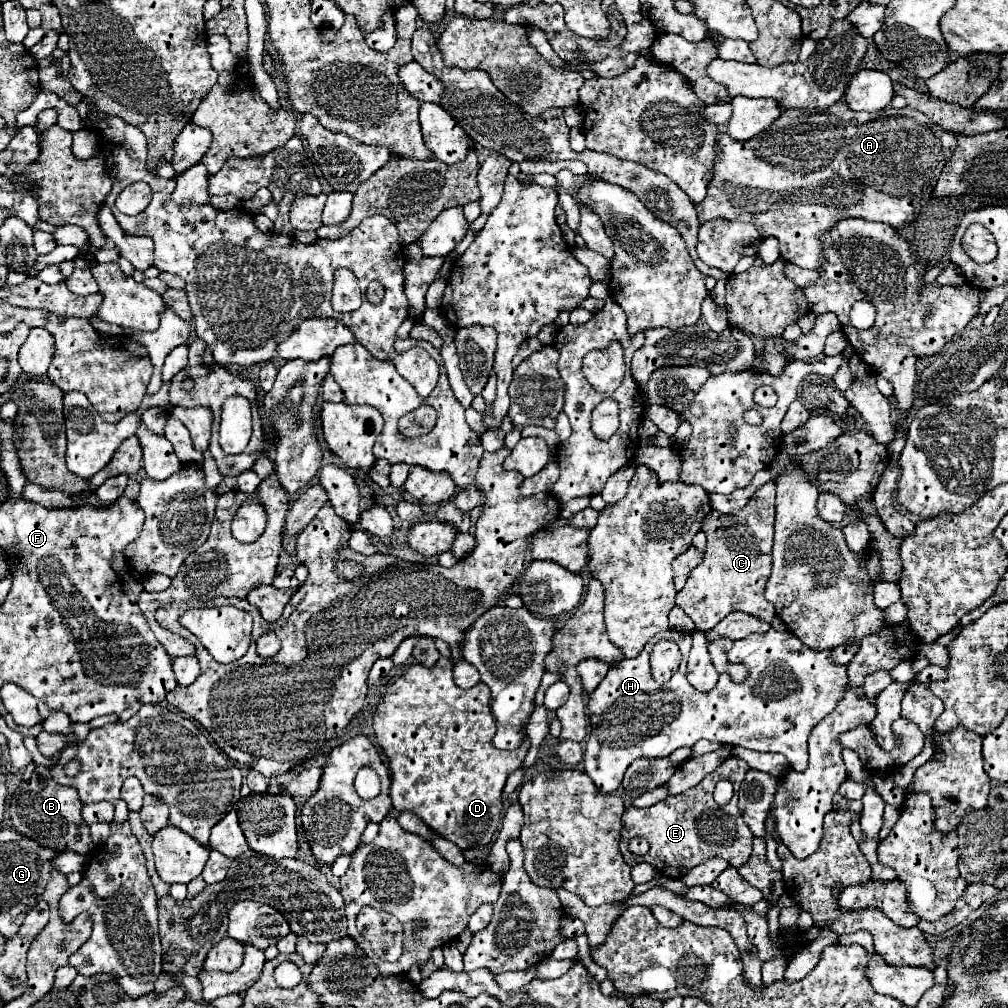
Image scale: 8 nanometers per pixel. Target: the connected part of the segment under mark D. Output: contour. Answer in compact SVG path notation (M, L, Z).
M439 658L433 668L415 664L403 676L399 676L391 684L389 694L385 694L377 704L377 714L373 720L375 738L391 768L389 796L395 810L411 810L431 830L457 844L461 850L487 846L491 842L501 822L501 794L505 780L513 770L523 766L523 758L529 750L529 744L523 744L519 750L497 750L493 746L491 740L495 736L495 720L489 700L491 692L485 684L477 684L469 690L459 688L453 682L453 662L449 658Z

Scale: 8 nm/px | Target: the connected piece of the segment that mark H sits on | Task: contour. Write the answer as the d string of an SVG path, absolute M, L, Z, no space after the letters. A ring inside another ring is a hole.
M769 628L767 634L751 634L743 640L737 640L729 652L731 662L741 662L749 670L749 676L741 682L735 684L729 674L719 676L719 684L715 686L713 692L703 694L697 692L687 680L685 680L685 668L692 647L692 638L688 634L673 632L673 630L663 630L653 640L645 644L641 654L631 660L621 660L611 666L603 682L587 694L587 710L591 716L591 728L593 736L587 740L587 748L583 754L583 766L589 778L595 782L595 786L603 792L615 792L621 786L623 774L629 768L629 764L637 758L649 756L649 758L661 758L673 754L681 746L693 746L697 740L705 738L711 742L723 742L723 744L733 744L733 746L743 746L749 750L757 752L779 752L783 754L793 770L801 772L807 768L807 738L809 732L813 730L819 720L823 720L829 712L833 712L835 704L839 698L843 698L843 692L847 690L847 666L835 664L831 660L831 650L825 652L813 652L811 648L805 648L797 636L791 632L779 632L775 628ZM669 638L679 644L679 650L683 654L679 670L673 674L673 678L659 686L649 668L649 652L655 642Z

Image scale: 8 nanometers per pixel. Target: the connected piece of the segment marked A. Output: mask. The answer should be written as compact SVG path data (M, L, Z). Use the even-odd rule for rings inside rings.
M839 100L823 110L789 110L785 114L787 116L779 116L753 140L739 142L727 134L721 136L717 142L713 180L709 182L705 200L695 206L701 224L715 218L749 222L759 230L763 240L769 236L779 240L781 256L787 262L811 270L821 266L821 236L841 218L855 216L873 222L887 222L897 230L913 224L923 202L929 202L941 168L957 146L953 132L933 126L925 114L911 108L897 110L887 106L881 112L869 114L853 112L845 100Z

